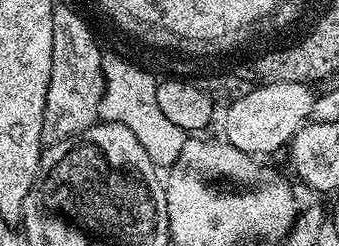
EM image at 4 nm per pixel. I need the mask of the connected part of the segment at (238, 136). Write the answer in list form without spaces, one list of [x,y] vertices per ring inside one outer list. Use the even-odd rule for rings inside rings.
[[[278,83],[257,88],[250,94],[242,96],[240,100],[231,102],[225,109],[225,112],[227,112],[224,118],[223,137],[228,144],[236,146],[238,150],[253,156],[270,154],[280,147],[283,149],[310,117],[311,108],[316,97],[315,93],[311,92],[312,90],[309,85],[300,83]]]

